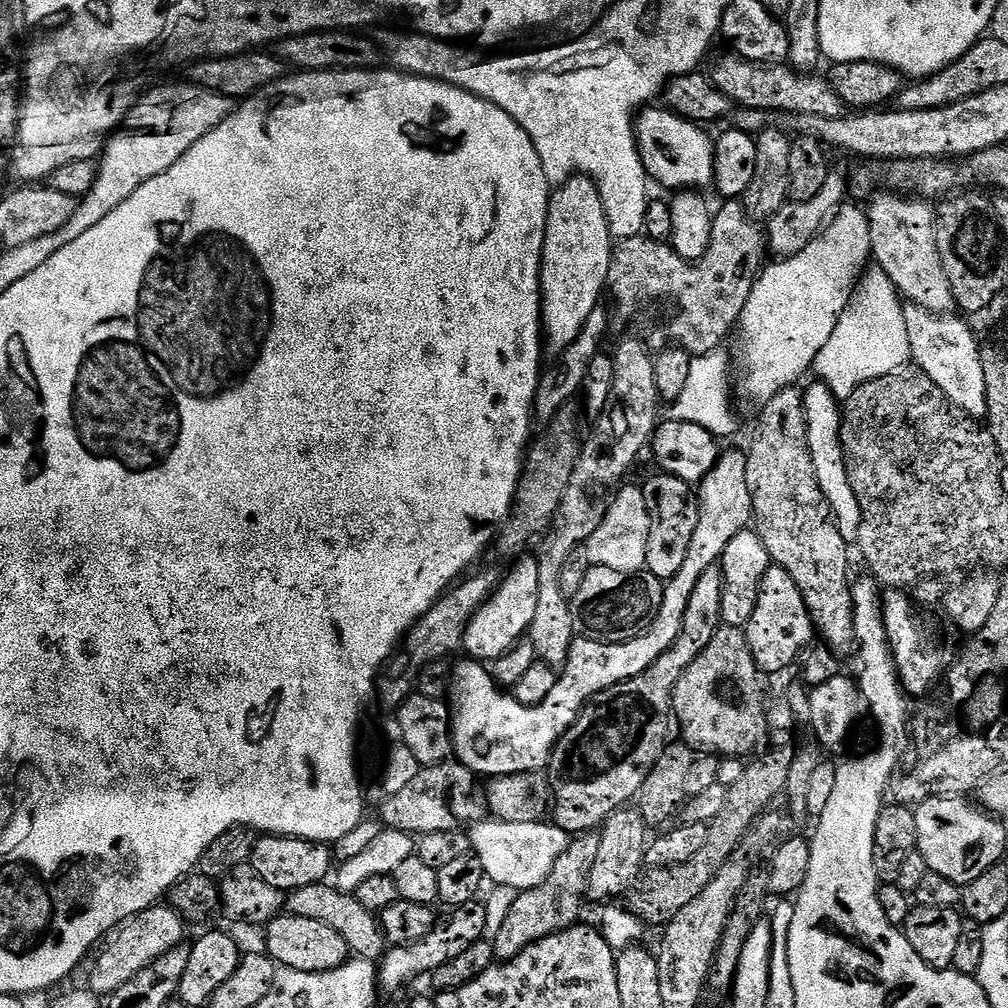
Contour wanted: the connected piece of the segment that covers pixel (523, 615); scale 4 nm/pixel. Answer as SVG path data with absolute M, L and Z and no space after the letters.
M535 555L528 556L525 560L517 559L509 572L501 579L499 588L472 616L468 629L464 635L463 651L473 660L491 662L506 654L516 645L523 636L531 629L534 622L534 610L538 610L538 559Z

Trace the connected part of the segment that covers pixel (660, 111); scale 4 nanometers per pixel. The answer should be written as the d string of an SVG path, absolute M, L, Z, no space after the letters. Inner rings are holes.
M656 107L642 108L634 122L636 145L644 172L651 181L657 181L666 188L709 187L713 178L713 137L708 136L707 131L695 121L682 119L671 109Z

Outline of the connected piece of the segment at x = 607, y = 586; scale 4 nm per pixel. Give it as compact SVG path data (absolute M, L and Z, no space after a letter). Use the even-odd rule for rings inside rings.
M589 567L578 594L570 597L572 614L585 633L610 644L621 644L623 640L633 640L645 632L660 613L664 601L665 581L651 572L623 572L609 568Z

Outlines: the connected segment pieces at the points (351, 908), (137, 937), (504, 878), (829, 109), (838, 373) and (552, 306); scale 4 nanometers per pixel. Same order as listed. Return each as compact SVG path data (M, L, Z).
M331 883L311 884L294 888L286 896L287 915L298 918L314 918L314 922L326 922L330 930L338 930L346 938L346 946L353 957L362 960L379 961L386 951L384 929L380 927L377 913L366 910L355 895L342 892Z
M153 906L123 920L108 933L99 949L100 957L92 968L92 991L97 994L111 994L118 986L130 982L134 974L150 966L162 954L166 954L166 950L185 943L184 928L186 929L185 920L171 906Z
M495 818L477 820L471 825L472 852L482 862L489 881L504 888L516 888L517 893L538 886L548 876L558 857L568 849L569 833L555 823L502 822Z
M731 50L713 51L706 60L706 75L722 90L733 105L757 108L769 114L784 112L788 116L822 116L836 118L845 115L846 106L832 89L832 83L823 75L797 72L787 63L759 64L736 55Z
M869 267L856 281L850 302L846 310L842 310L838 326L834 326L834 334L830 334L830 342L826 342L816 355L814 365L814 372L820 375L817 377L837 400L848 400L858 386L874 378L882 378L882 374L890 374L890 370L898 370L911 361L904 305L899 290L881 268Z
M579 174L571 176L564 184L555 185L548 198L548 225L544 239L544 253L540 263L540 298L542 301L542 332L546 344L556 354L563 352L582 330L586 318L590 318L590 310L601 303L600 295L605 295L614 238L610 234L608 215L602 202L602 194L598 186L589 176Z

